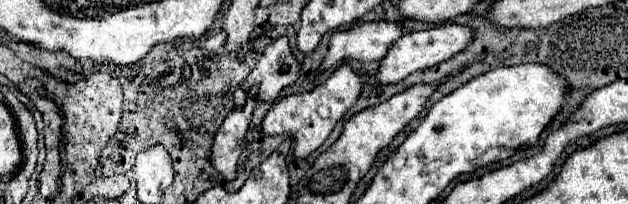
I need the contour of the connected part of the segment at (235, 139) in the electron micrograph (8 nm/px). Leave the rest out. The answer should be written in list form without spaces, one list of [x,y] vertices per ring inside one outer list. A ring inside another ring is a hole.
[[[256,97],[248,99],[246,107],[234,109],[232,113],[228,113],[218,133],[214,135],[212,161],[214,161],[214,167],[226,179],[236,179],[236,163],[244,149],[244,139],[246,139],[246,131],[250,129],[250,119],[254,109],[256,109]]]

